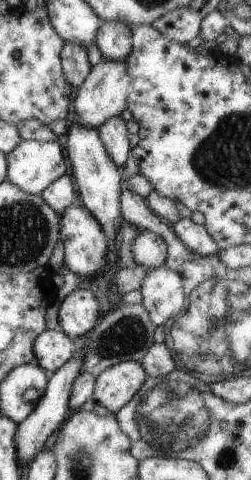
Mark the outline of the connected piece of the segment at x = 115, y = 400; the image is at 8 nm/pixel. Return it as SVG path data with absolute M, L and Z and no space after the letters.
M139 361L116 363L96 376L92 399L115 414L139 391L147 378Z

